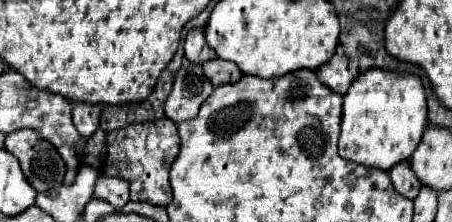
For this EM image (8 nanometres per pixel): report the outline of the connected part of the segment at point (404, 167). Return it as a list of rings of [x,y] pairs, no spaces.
[[[399,164],[399,168],[391,168],[389,176],[391,176],[393,188],[401,196],[405,196],[409,200],[415,200],[417,198],[419,190],[421,190],[421,184],[419,184],[419,180],[415,180],[415,174],[411,172],[411,166],[409,164]]]

